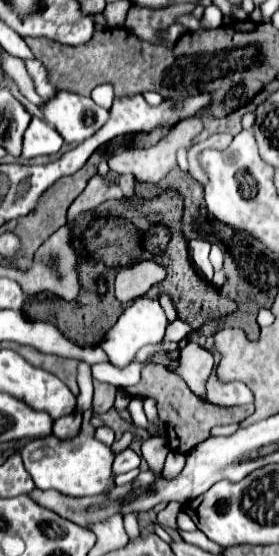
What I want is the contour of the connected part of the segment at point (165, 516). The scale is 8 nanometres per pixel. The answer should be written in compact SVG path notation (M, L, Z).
M170 502L165 509L157 514L157 522L164 528L172 528L177 530L177 514L173 513L173 509L181 509L178 502Z

